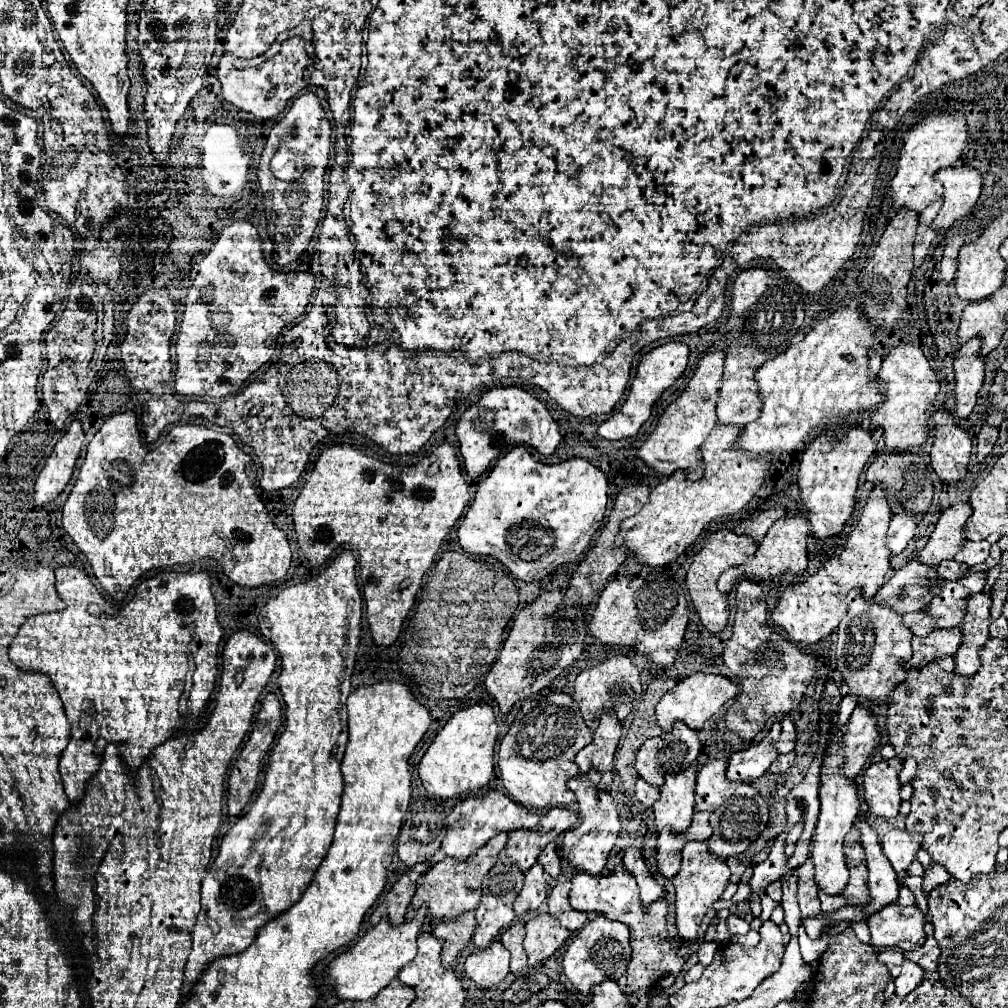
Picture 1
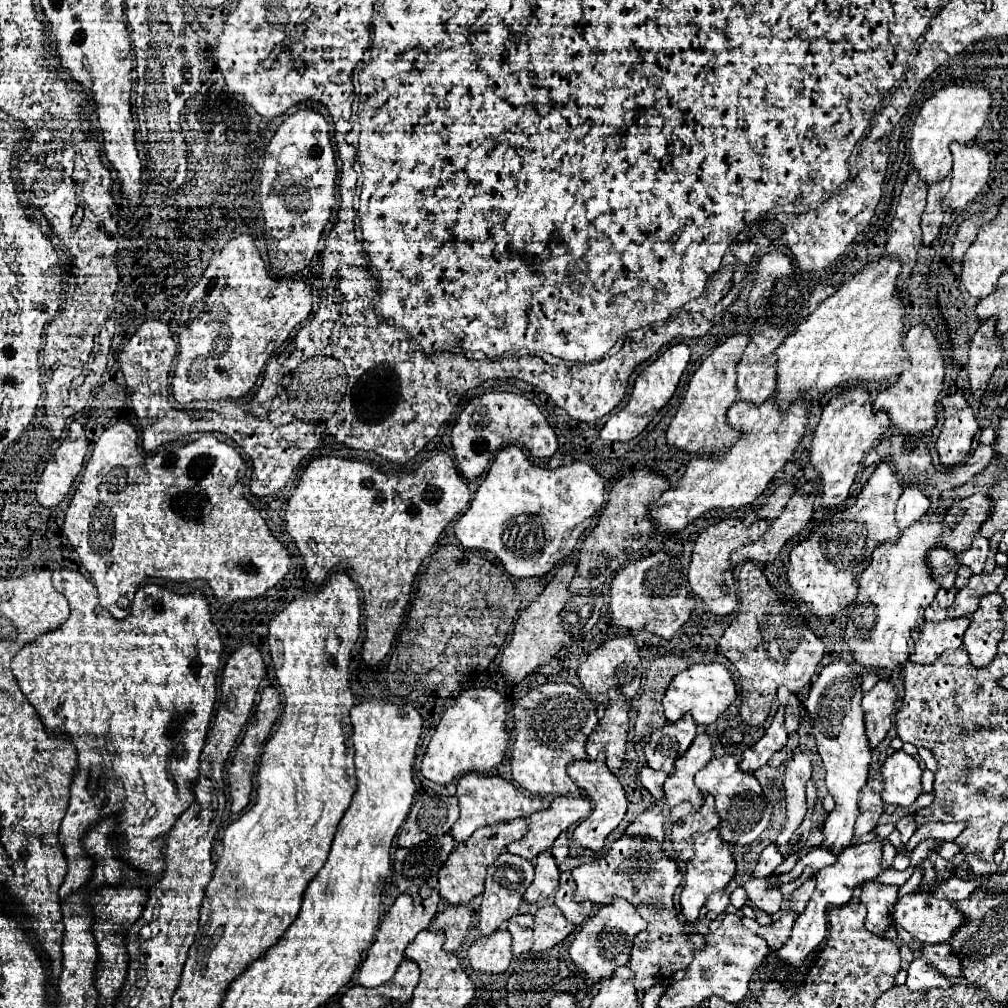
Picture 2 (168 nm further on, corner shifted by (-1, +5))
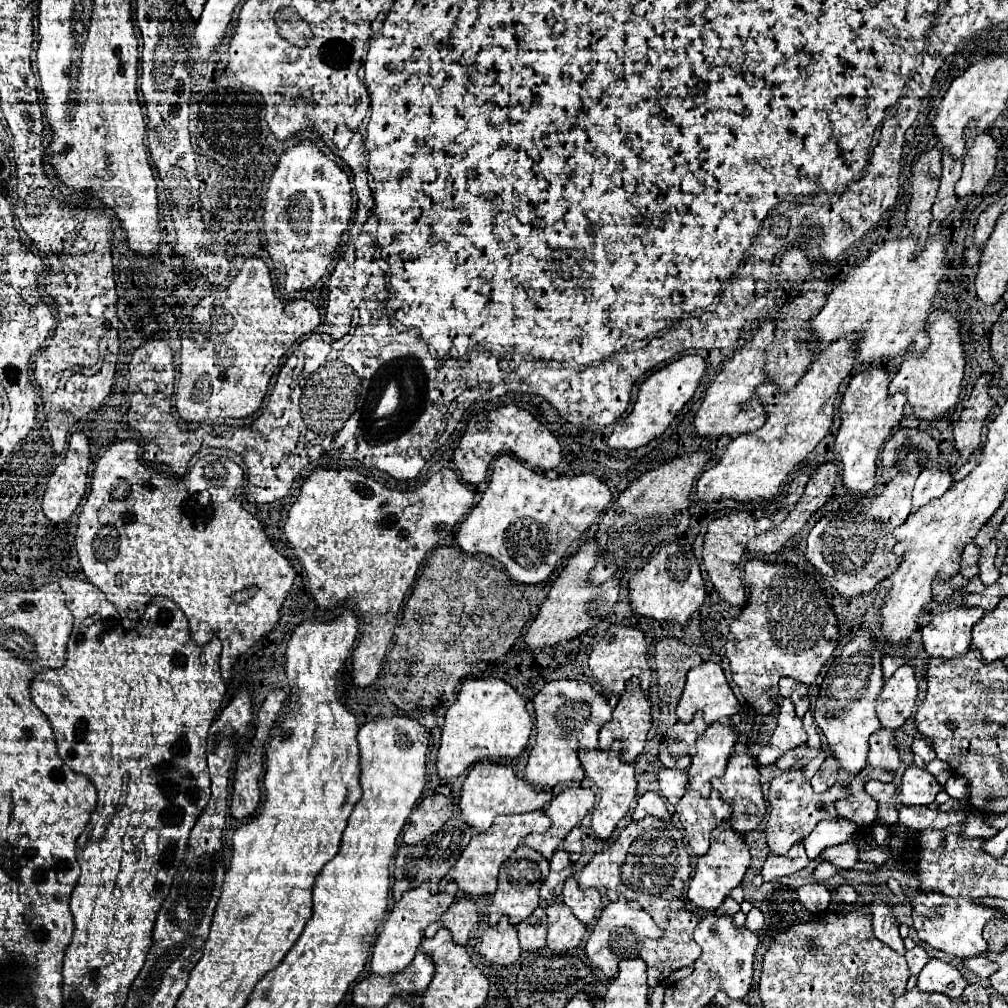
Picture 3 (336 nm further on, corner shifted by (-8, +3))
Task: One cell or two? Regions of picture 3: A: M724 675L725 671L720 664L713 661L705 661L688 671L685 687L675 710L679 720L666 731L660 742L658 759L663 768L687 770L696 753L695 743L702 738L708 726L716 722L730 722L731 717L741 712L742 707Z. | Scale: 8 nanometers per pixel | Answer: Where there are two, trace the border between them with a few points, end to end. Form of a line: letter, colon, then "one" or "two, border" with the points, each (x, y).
A: two, border (678, 720), (688, 721), (698, 711), (708, 725)

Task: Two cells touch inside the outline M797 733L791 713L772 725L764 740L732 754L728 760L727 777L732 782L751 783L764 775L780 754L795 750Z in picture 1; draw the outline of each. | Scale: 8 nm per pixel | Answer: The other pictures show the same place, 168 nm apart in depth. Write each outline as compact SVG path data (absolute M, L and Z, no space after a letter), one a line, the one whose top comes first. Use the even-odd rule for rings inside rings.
M791 713L783 715L780 721L782 731L779 736L779 742L775 744L775 747L777 747L777 752L783 755L795 750L797 733Z
M781 721L772 725L764 740L732 754L728 760L727 777L732 782L751 783L764 775L775 762L779 753L775 744L779 742L782 731Z

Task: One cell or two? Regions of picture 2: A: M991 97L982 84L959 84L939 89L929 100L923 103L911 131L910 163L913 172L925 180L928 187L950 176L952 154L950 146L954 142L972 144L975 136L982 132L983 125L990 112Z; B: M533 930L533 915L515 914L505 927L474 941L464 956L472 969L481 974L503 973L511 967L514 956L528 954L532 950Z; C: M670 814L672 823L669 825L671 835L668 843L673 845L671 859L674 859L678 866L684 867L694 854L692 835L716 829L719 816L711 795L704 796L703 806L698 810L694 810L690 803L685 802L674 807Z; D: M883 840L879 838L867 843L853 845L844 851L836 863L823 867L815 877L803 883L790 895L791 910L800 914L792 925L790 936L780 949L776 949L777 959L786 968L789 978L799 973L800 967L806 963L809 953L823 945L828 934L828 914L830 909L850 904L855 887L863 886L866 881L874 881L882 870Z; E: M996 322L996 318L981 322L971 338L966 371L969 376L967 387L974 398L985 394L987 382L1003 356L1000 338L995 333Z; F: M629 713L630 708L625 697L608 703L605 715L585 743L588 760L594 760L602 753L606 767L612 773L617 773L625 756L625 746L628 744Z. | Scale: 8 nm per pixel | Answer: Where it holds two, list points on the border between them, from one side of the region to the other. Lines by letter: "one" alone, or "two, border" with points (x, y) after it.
A: one
B: two, border (505, 927), (511, 937), (511, 951), (514, 955)
C: one
D: two, border (814, 877), (814, 890), (806, 906), (799, 913)
E: one
F: one

